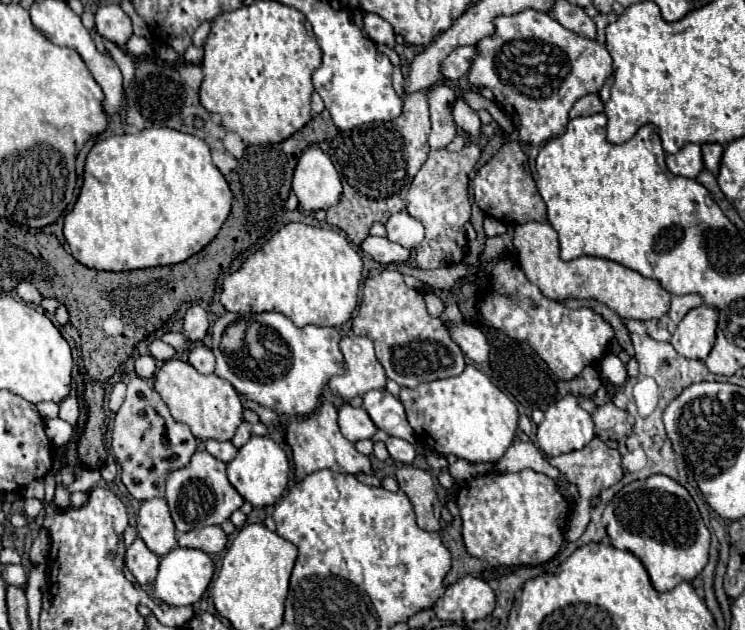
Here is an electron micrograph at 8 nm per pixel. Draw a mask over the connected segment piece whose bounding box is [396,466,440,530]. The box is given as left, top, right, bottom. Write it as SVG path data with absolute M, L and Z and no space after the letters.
M402 466L396 470L396 482L400 490L410 498L418 526L424 530L438 530L440 524L432 514L432 504L436 498L432 476L416 466Z

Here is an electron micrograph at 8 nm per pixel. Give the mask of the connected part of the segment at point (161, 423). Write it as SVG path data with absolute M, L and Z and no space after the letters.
M144 378L128 382L126 400L116 412L112 428L112 452L122 468L122 482L136 500L164 498L164 482L172 468L190 462L198 444L186 424L174 422L166 404Z

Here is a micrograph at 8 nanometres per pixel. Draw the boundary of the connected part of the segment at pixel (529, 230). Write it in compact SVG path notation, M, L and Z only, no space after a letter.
M526 222L512 226L514 230L514 252L518 264L524 270L526 278L540 288L540 292L550 300L566 298L594 298L614 310L620 318L636 320L658 320L668 312L670 294L652 278L644 278L638 272L604 258L582 256L570 262L564 262L558 256L558 234L548 222Z

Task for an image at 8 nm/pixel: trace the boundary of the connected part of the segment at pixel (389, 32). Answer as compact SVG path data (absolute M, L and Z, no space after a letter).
M366 14L364 16L364 30L372 42L386 44L386 46L394 48L394 44L396 44L394 42L394 30L384 18L380 18L376 14Z

